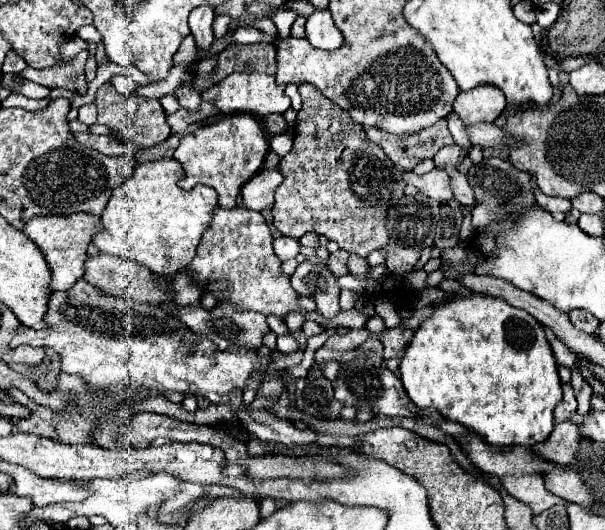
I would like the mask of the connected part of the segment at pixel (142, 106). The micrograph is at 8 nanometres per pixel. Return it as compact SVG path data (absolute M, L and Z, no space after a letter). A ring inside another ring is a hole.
M108 82L98 90L96 106L98 106L98 122L106 124L108 128L112 128L116 132L120 132L122 138L132 142L136 148L152 148L152 146L164 142L170 136L166 114L164 114L164 108L160 106L158 100L140 98L140 96L122 96Z

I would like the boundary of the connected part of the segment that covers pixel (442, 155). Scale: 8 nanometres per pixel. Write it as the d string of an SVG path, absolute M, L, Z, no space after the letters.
M452 144L452 146L444 146L436 152L436 156L432 158L436 168L444 168L444 166L458 166L462 162L462 158L466 158L468 150L464 150L462 146L458 144Z

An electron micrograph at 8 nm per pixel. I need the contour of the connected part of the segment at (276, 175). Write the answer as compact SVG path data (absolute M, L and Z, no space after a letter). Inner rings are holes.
M262 168L246 186L242 188L242 202L250 210L266 210L274 206L274 192L282 184L284 176L278 168Z

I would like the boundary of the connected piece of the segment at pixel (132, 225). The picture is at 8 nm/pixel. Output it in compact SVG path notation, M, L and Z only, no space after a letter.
M156 160L138 164L132 172L132 176L118 186L102 214L102 230L94 234L94 244L102 254L114 254L138 264L144 264L158 276L172 276L186 268L192 258L196 256L196 246L206 232L206 228L212 224L212 214L218 206L218 194L210 186L194 186L190 192L182 190L178 186L178 180L184 176L184 170L178 160Z

